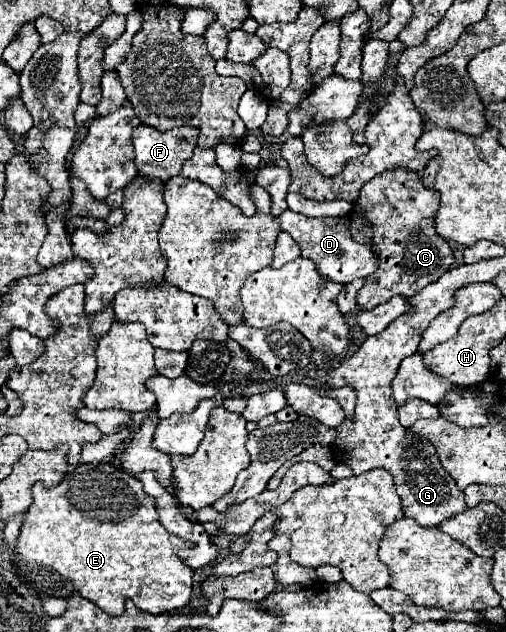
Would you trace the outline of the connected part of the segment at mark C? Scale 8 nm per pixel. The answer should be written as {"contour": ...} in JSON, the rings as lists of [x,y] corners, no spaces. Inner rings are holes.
{"contour":[[[396,167],[376,175],[362,187],[354,209],[356,207],[374,227],[372,239],[382,261],[380,267],[366,277],[364,287],[358,291],[358,305],[362,309],[382,305],[394,295],[412,297],[452,267],[452,249],[448,241],[436,233],[434,225],[434,217],[440,207],[440,193],[426,189],[420,173]]]}

